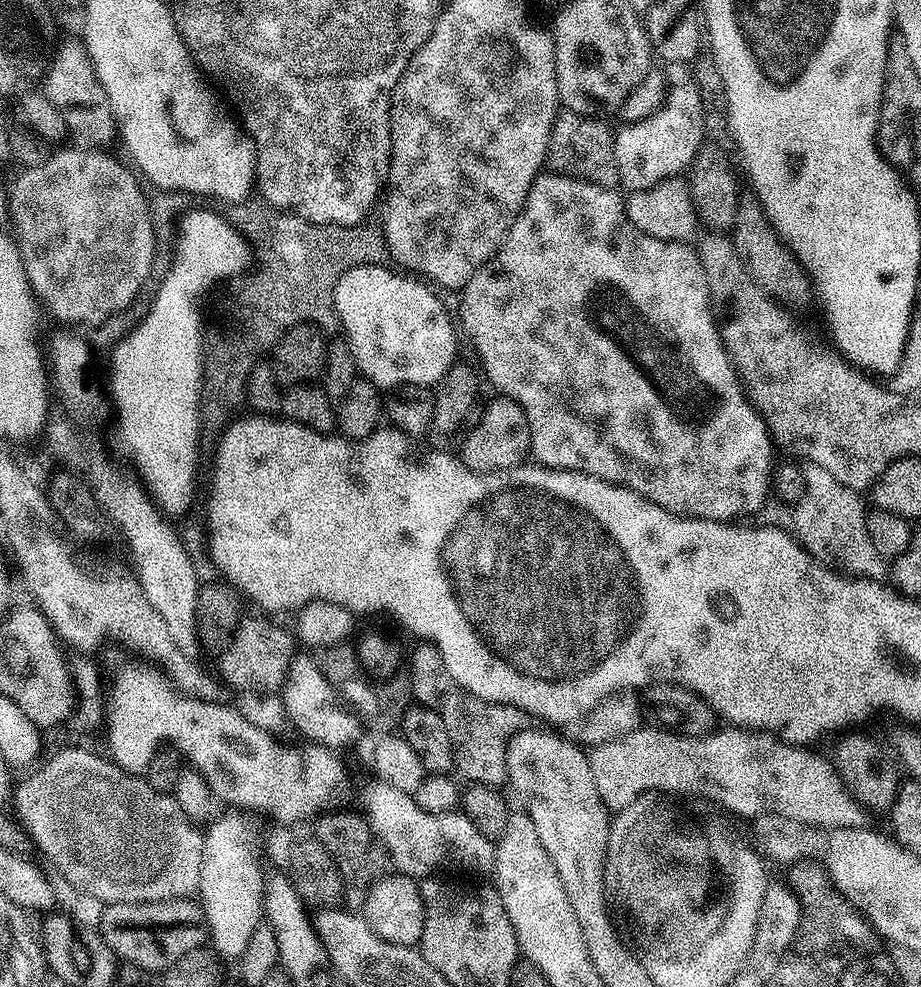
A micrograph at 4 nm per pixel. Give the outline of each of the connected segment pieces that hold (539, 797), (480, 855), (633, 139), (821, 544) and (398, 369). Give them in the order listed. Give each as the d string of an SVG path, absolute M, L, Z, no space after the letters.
M534 726L524 728L518 731L508 740L507 750L504 752L504 766L507 783L511 784L513 790L520 798L521 807L525 811L534 824L534 828L538 833L538 838L541 839L542 846L546 849L546 854L550 857L550 862L553 863L555 870L559 876L559 882L562 883L562 888L566 892L566 898L569 899L570 908L574 912L574 916L578 921L578 928L582 933L582 940L586 945L586 952L590 955L590 962L595 966L596 964L612 964L612 960L631 960L635 956L629 947L623 942L620 934L616 931L615 923L611 917L610 909L608 907L607 896L604 892L604 854L608 844L608 832L611 828L610 814L604 804L600 801L600 795L597 792L597 786L594 782L593 775L590 773L590 766L588 762L587 753L575 741L562 738L556 734L552 734L549 729L536 730Z
M375 778L364 788L363 815L375 839L392 856L392 867L397 873L413 878L428 878L439 868L461 868L477 872L477 877L491 873L496 867L496 846L493 837L482 834L470 818L453 810L446 813L428 813L415 804L407 792Z
M691 83L673 85L663 106L650 114L650 118L624 124L621 129L615 133L616 161L620 184L625 189L649 188L666 178L681 175L706 138L701 94Z
M805 463L806 490L794 505L792 528L794 535L805 550L821 564L836 569L841 574L865 580L880 580L886 572L886 562L874 550L870 534L866 530L866 507L860 499L861 493L842 486L834 474L822 470L822 466Z
M384 264L360 265L346 270L338 280L333 298L339 327L342 332L344 330L342 336L352 352L357 373L377 388L391 390L402 384L434 386L444 377L446 370L450 370L450 366L457 363L457 329L454 327L453 317L452 320L448 317L443 302L431 292L433 289L427 283L411 275L396 272L391 272Z

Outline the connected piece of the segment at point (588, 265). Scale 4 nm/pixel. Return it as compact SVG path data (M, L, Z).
M551 170L541 171L530 186L523 210L504 235L502 246L474 273L468 285L459 293L459 327L462 332L464 327L480 359L483 379L487 383L489 380L499 395L509 396L518 402L518 406L522 406L526 422L530 422L531 455L535 463L545 468L590 474L599 480L629 488L643 500L654 502L676 516L721 522L736 522L739 516L755 517L758 509L770 499L774 445L768 424L748 399L744 385L736 374L736 365L720 341L712 295L708 292L699 251L688 242L659 240L650 238L650 234L642 234L642 230L630 222L625 201L618 193L572 176L562 176Z

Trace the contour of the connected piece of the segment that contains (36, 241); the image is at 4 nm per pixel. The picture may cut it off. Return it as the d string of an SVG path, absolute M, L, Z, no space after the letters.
M91 146L76 147L80 148L64 148L61 152L53 151L38 166L24 168L21 171L21 176L13 182L12 188L10 187L8 192L8 220L10 225L12 224L13 233L11 232L11 235L14 237L15 246L20 252L24 269L28 275L28 281L37 301L43 307L45 304L64 323L61 325L80 326L76 324L89 324L89 326L95 326L104 319L123 313L126 310L123 308L130 307L132 299L139 294L140 287L147 282L148 275L153 275L153 264L158 259L156 232L152 229L154 212L150 207L149 197L144 197L144 192L140 189L141 181L138 179L137 173L127 163L124 165L122 161L115 160L110 154L111 151L108 150L101 150Z

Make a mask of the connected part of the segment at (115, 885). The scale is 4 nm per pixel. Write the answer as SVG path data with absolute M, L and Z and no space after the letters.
M64 748L56 752L48 761L45 759L24 781L14 788L16 812L14 816L27 833L29 841L40 847L45 858L57 868L59 879L71 884L77 893L85 892L88 896L100 900L101 905L121 904L122 902L158 902L159 900L183 900L192 898L198 892L198 878L202 866L202 842L204 837L201 829L191 823L179 808L175 795L168 792L156 792L148 785L143 775L134 772L123 772L117 764L112 763L107 755L99 756L96 752L87 752L84 748Z

